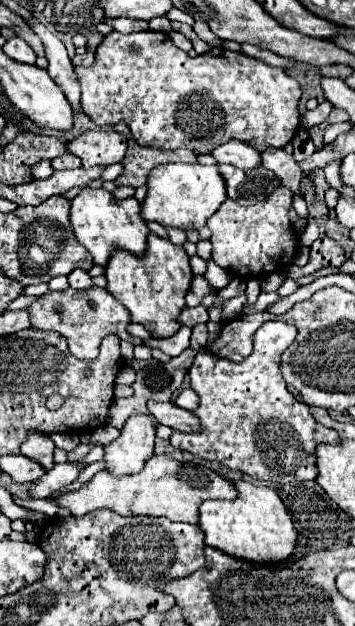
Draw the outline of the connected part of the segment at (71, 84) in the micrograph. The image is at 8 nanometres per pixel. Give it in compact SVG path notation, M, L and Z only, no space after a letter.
M28 19L26 21L30 29L42 39L44 49L46 49L46 59L48 59L48 75L56 81L58 87L62 87L64 95L68 97L70 105L74 111L80 111L80 91L78 91L78 81L74 77L74 65L66 53L64 43L46 29L38 19Z

